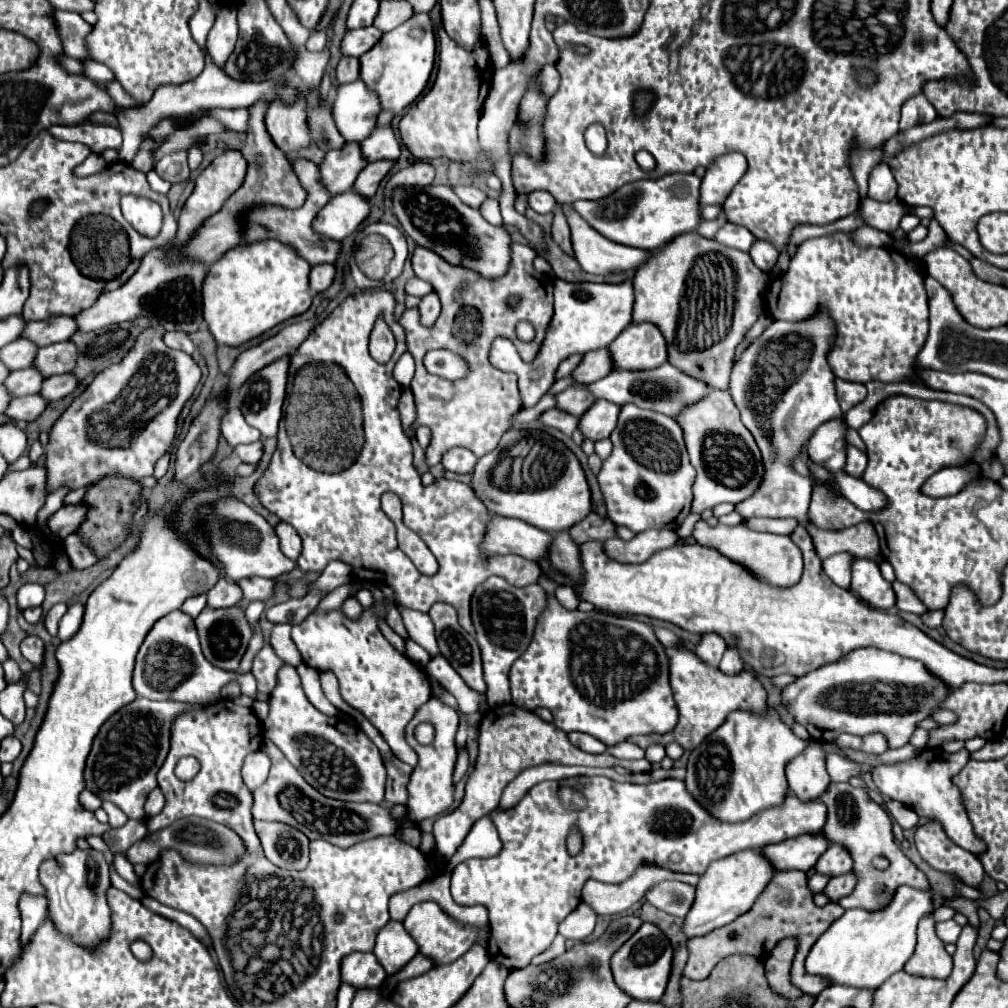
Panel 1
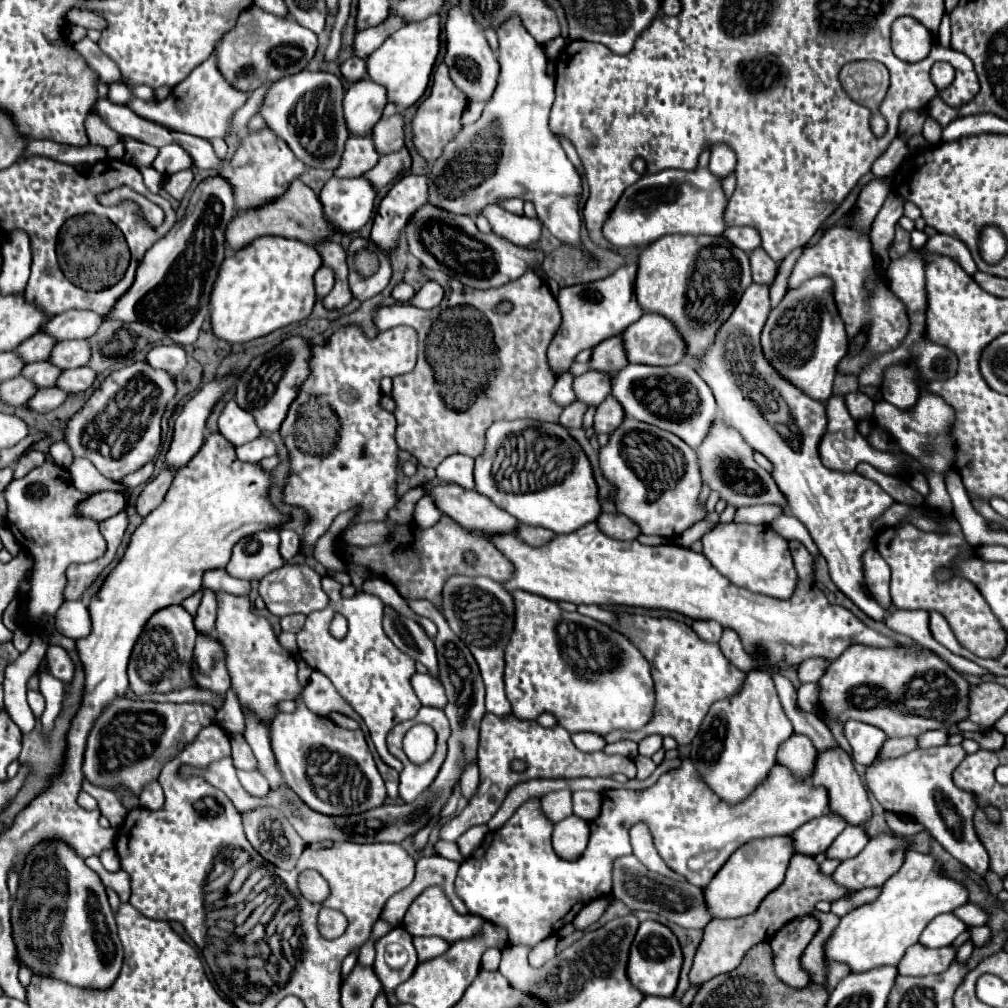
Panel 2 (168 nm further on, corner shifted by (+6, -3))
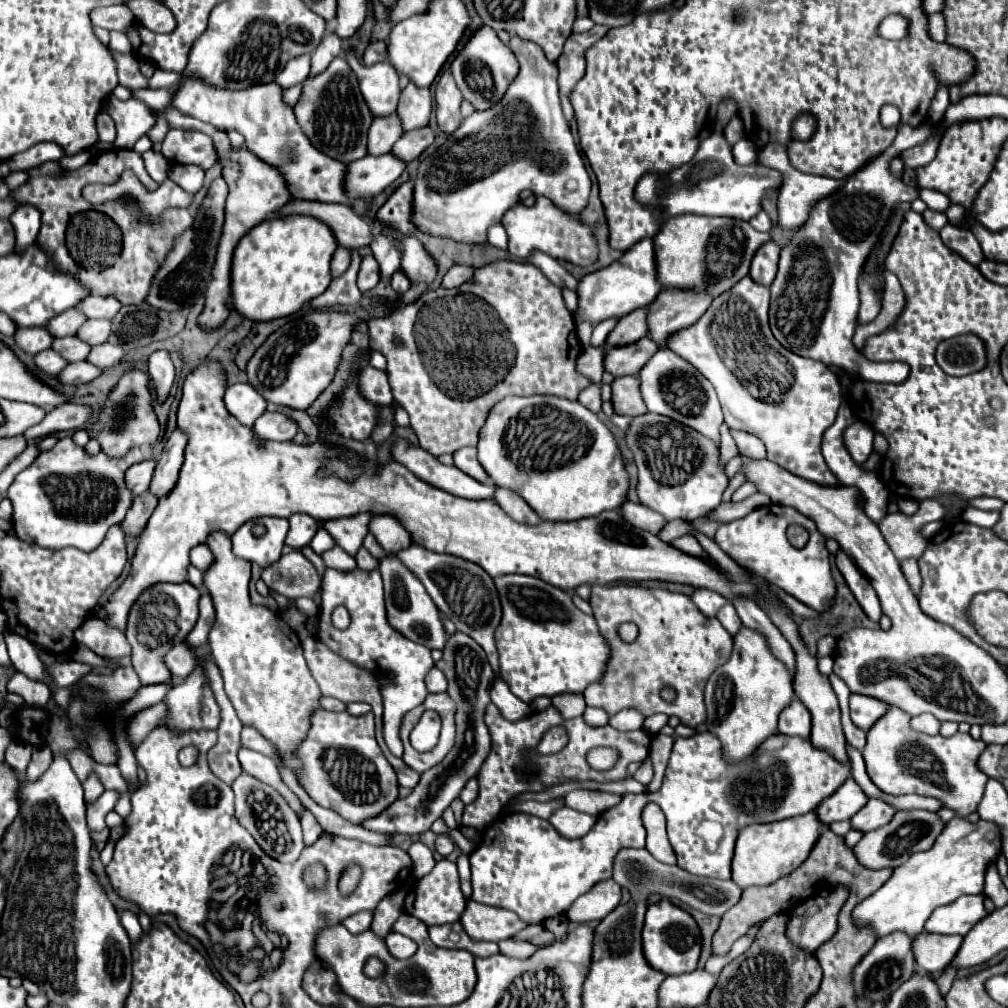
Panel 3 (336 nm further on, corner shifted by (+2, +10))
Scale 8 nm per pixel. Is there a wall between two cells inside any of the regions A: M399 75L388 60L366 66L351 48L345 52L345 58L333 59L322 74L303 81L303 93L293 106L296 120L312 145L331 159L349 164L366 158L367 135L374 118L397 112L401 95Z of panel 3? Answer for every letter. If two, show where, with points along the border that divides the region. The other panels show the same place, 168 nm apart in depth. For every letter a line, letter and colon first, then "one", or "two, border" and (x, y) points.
A: two, border (345, 57), (346, 62), (356, 77), (359, 90), (366, 105), (375, 116)

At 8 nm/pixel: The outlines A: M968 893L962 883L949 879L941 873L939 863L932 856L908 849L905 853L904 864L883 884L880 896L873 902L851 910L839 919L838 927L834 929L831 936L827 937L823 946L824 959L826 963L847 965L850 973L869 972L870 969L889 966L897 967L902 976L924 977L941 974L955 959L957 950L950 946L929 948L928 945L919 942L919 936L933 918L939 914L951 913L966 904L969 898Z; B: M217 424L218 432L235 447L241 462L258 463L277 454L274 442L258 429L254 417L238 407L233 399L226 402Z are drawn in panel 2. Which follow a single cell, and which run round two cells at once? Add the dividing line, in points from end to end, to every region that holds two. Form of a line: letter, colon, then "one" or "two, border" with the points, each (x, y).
A: two, border (918, 942), (911, 945), (904, 952), (897, 966)
B: two, border (263, 434), (249, 441), (235, 447)

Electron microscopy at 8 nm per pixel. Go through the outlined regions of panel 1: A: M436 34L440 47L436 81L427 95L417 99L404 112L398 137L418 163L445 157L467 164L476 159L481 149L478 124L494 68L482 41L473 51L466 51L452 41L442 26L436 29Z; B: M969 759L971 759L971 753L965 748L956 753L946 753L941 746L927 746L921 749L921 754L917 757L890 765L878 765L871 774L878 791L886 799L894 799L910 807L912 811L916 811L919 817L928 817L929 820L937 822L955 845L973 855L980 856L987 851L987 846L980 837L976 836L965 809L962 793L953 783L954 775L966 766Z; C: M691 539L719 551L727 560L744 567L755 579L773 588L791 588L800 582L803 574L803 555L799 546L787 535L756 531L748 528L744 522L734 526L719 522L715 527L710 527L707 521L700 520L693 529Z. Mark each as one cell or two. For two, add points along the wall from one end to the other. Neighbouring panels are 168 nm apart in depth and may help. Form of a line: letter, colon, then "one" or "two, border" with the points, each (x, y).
A: one
B: one
C: one

